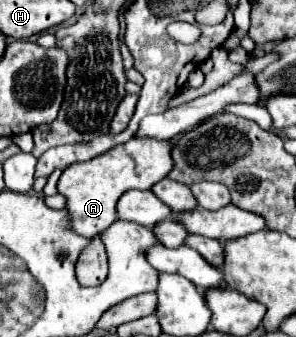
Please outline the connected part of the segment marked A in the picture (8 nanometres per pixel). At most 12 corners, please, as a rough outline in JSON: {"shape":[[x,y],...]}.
{"shape":[[139,139],[63,171],[73,229],[95,237],[117,199],[173,169],[173,139]]}

